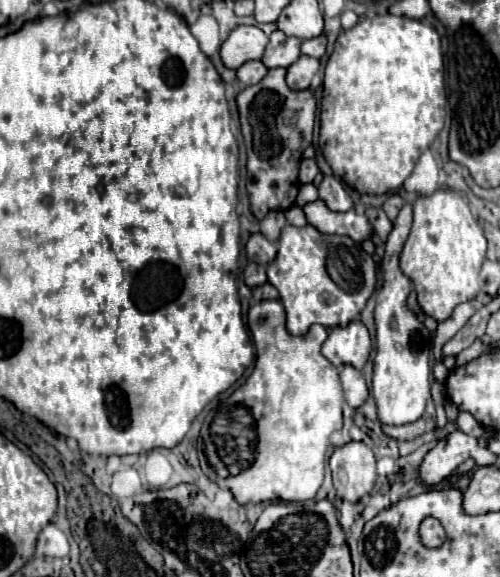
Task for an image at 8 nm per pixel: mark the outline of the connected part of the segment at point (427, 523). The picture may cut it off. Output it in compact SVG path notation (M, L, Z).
M425 518L421 528L419 528L419 536L421 536L421 542L427 546L427 548L436 548L443 544L446 540L446 533L439 524L439 520L435 518Z

